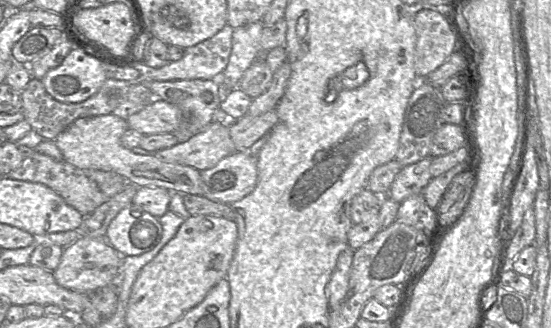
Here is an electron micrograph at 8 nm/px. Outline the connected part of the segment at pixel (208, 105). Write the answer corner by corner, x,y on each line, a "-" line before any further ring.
226,24
220,31
212,37
188,48
184,49
183,57
174,62
170,62
161,68
151,68
139,63
135,66
140,72
139,77
134,81
127,81
130,84
142,84
155,94
155,100
164,100
176,105
182,112
182,122
180,127
173,132
178,143
183,143
195,136
207,126
209,126
220,115
220,85
217,79
227,67
232,47
233,28

